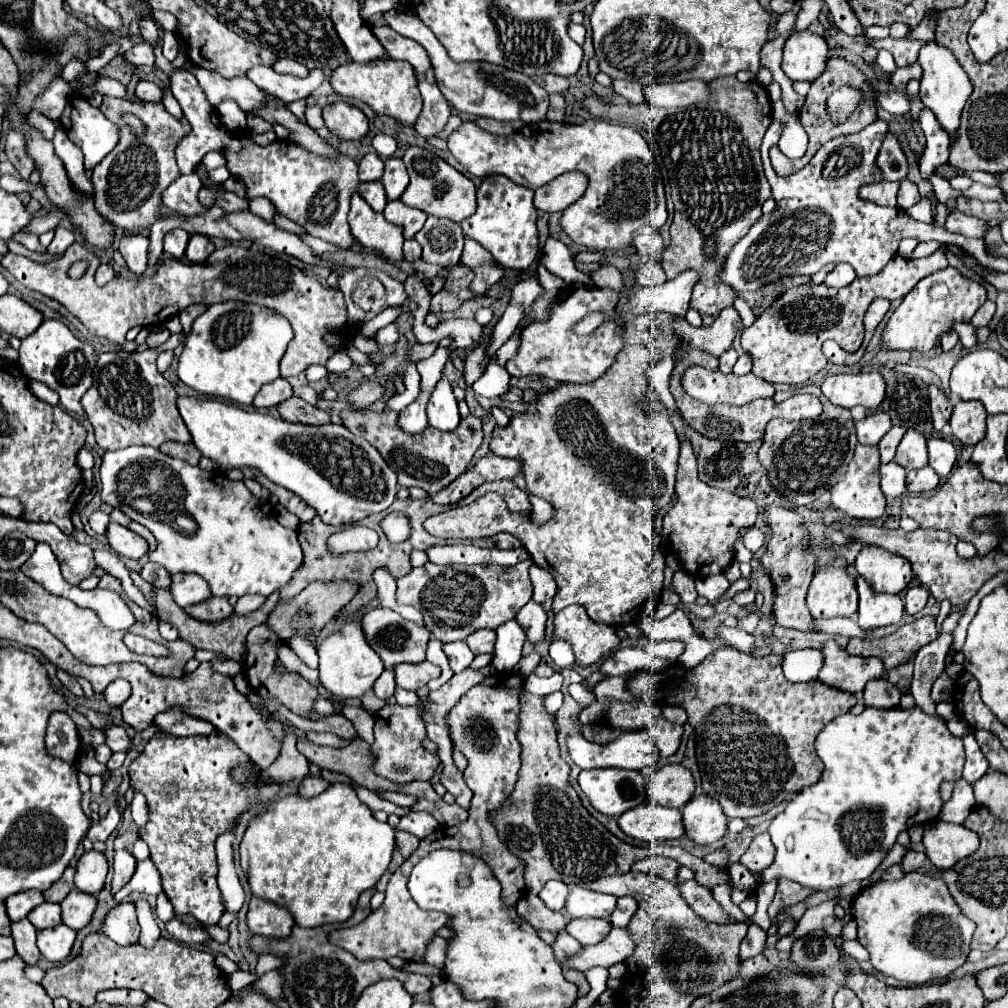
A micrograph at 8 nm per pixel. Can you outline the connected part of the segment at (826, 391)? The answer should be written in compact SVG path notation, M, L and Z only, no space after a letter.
M877 371L857 375L829 375L821 385L823 395L839 407L863 405L875 409L885 397L885 381Z

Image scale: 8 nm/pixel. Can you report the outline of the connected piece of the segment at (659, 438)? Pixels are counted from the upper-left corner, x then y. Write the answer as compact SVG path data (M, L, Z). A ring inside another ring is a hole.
M627 345L623 347L619 353L617 353L617 359L615 363L609 367L609 373L605 373L603 377L599 377L597 381L593 383L559 383L555 389L549 389L545 393L539 395L539 401L537 401L537 413L521 413L521 415L515 415L511 417L509 425L507 427L495 427L493 431L493 439L491 439L491 445L489 449L495 453L495 455L501 455L501 457L513 457L513 459L521 459L525 463L525 481L527 481L527 491L531 495L539 495L539 497L547 497L549 503L553 503L555 507L555 517L544 524L535 523L532 520L532 512L524 515L522 513L515 513L507 509L505 501L497 493L487 493L483 495L479 501L471 503L471 505L465 505L465 507L459 507L459 509L451 509L451 511L445 511L445 513L439 513L435 517L429 517L425 521L425 529L431 533L431 535L437 535L437 537L443 537L443 539L475 539L475 537L491 537L499 531L509 531L513 535L517 535L525 549L529 551L529 555L533 557L533 561L543 567L543 569L549 569L553 571L555 575L555 581L557 581L557 595L553 597L553 611L561 611L565 609L567 605L583 605L587 609L587 615L593 619L593 621L601 621L601 623L607 623L607 625L623 625L623 623L633 623L633 621L639 621L637 619L637 613L633 609L639 609L639 613L643 611L647 599L653 601L653 605L661 599L661 589L663 589L663 569L665 569L665 555L661 551L661 537L657 535L655 530L654 519L655 515L659 513L659 509L663 509L665 505L669 505L671 497L673 497L673 491L675 491L675 471L677 471L677 457L679 457L679 441L677 441L677 433L669 421L669 413L663 409L659 399L655 394L650 393L649 384L647 384L647 371L651 369L653 363L661 361L663 355L659 353L653 353L643 347L643 345ZM644 403L650 403L652 405L651 415L649 411L645 409Z

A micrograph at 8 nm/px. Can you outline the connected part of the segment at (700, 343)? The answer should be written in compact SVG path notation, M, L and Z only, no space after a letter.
M729 307L715 319L711 327L699 327L699 329L689 325L685 317L673 317L671 327L677 339L675 359L685 357L685 351L681 349L683 345L719 357L721 353L733 347L733 341L739 331L739 313L735 307Z

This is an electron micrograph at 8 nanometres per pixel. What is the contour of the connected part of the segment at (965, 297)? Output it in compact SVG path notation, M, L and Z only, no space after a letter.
M947 267L933 275L921 279L901 301L901 305L893 311L881 333L881 347L909 353L929 353L941 337L953 329L955 323L969 323L975 311L987 301L987 291L981 283L965 277L955 267Z

